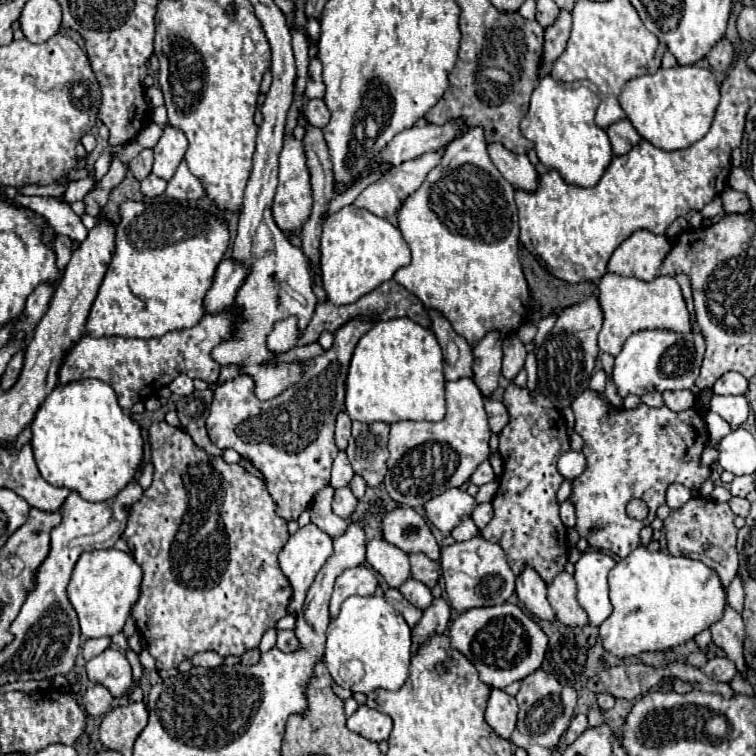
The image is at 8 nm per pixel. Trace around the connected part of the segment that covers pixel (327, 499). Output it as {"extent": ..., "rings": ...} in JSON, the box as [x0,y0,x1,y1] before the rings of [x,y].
{"extent":[310,486,348,538],"rings":[[[326,486],[324,490],[320,490],[316,496],[314,496],[314,502],[310,504],[310,518],[312,522],[322,530],[326,532],[328,536],[336,538],[340,536],[346,528],[348,528],[348,522],[338,518],[332,508],[330,508],[330,502],[332,502],[332,494],[334,494],[334,488],[332,486]]]}

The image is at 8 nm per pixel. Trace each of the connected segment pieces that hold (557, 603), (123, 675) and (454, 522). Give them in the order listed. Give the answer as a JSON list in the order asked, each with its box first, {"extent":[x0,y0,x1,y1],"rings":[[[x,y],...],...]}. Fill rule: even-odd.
[{"extent":[548,572,588,626],"rings":[[[560,572],[548,584],[548,602],[556,612],[556,618],[566,626],[584,626],[588,622],[584,608],[578,604],[576,592],[574,576],[568,572]]]},{"extent":[86,648,132,696],"rings":[[[108,648],[86,664],[88,678],[106,686],[112,696],[124,696],[132,684],[132,668],[118,648]]]},{"extent":[424,488,476,534],"rings":[[[450,488],[440,496],[434,496],[424,504],[426,518],[444,534],[452,532],[454,526],[458,526],[464,518],[468,518],[474,510],[476,502],[474,498],[460,490],[460,488]]]}]

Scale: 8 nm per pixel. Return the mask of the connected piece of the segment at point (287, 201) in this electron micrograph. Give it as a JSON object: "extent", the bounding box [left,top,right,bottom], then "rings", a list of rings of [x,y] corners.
{"extent":[272,134,312,232],"rings":[[[288,134],[284,138],[284,148],[280,152],[280,182],[278,182],[274,204],[272,204],[274,222],[278,224],[282,232],[300,230],[306,218],[310,216],[310,210],[312,210],[312,186],[310,186],[310,172],[306,166],[304,142],[296,140],[294,134]]]}

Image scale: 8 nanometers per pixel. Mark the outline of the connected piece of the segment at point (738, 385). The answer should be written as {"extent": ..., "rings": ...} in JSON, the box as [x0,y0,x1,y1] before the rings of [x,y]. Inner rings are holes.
{"extent":[712,372,748,394],"rings":[[[726,372],[712,388],[714,394],[746,394],[748,392],[748,380],[738,372]]]}

